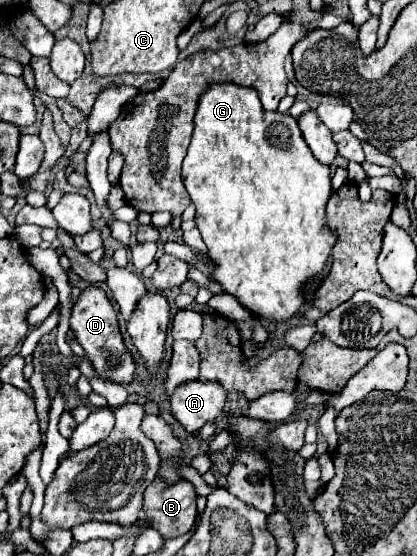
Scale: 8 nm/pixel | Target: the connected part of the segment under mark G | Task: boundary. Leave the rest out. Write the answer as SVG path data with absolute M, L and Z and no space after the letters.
M223 83L223 85L211 85L199 99L199 107L195 113L195 131L193 139L189 145L189 151L183 159L183 183L191 195L191 203L195 205L195 221L197 229L201 231L201 239L207 245L207 255L213 261L213 271L211 277L213 281L221 283L225 293L233 295L253 317L263 317L267 321L287 321L293 315L299 313L299 309L305 303L305 291L307 285L313 279L321 279L327 273L327 259L331 255L333 245L337 243L337 231L327 227L327 215L325 215L325 205L331 195L331 175L329 175L329 165L319 163L311 149L307 147L297 121L291 115L283 115L277 111L263 111L261 101L257 91L251 87L237 87L233 83Z

